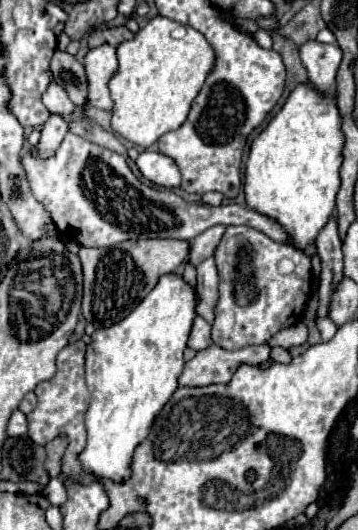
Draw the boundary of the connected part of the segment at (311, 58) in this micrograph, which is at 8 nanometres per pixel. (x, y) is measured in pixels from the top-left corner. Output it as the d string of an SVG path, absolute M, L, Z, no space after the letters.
M308 40L298 46L298 54L308 70L310 82L320 92L332 92L332 84L336 80L336 72L342 60L342 50L336 44Z

